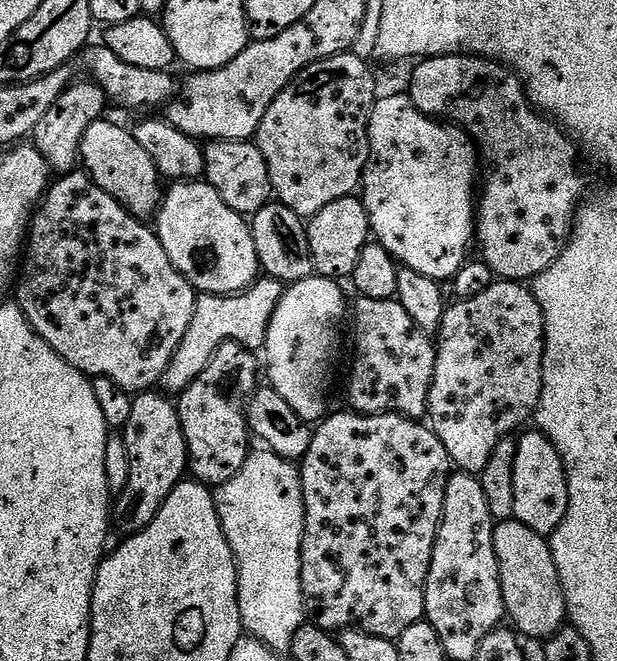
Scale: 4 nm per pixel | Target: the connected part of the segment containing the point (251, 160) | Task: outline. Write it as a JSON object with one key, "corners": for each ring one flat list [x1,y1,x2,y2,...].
{"corners":[[213,140,203,145,204,174,203,179,230,206,230,210,251,218,258,210,262,210,273,199,274,193,270,182,270,170,266,166,266,158,262,158,262,150,255,142,247,140]]}

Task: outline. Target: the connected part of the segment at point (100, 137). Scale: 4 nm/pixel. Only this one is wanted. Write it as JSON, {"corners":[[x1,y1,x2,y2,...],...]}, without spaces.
{"corners":[[108,119,94,121,86,130,86,134,82,134,80,164,83,171,133,216,155,217,162,199,162,177,154,166,154,158,150,158,150,154,146,154,146,150,138,146,127,127,124,129,122,125]]}

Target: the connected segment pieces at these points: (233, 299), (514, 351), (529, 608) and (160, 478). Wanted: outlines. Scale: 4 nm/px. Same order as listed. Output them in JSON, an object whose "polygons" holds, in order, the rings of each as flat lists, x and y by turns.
{"polygons":[[[260,278,252,287,245,292,237,292,235,296,197,295,190,330,186,330,186,338,182,338,178,350,174,350,174,358,170,358,170,366,166,366,159,387,168,394,185,392,196,381,198,374,206,370,210,358,214,358,214,350,228,340,253,350,263,349,270,318,274,318,274,310,284,296,284,290,285,285,278,280]],[[500,280,489,288,481,290,477,296,469,300,460,300,457,304,449,303,444,310,444,317,440,323,436,345,436,361,434,362,434,376,430,386,430,398,428,399,427,423,432,432,440,439,442,446,446,446,446,454,452,459,453,465,459,471,478,474,486,470,486,462,490,462,490,454,494,454,494,446,502,442,502,438,512,436,519,424,529,423,530,417,535,413,540,395,542,394,542,366,544,365,544,312,538,306,535,296,523,283,511,280]],[[511,520,499,521,492,529,494,538,494,550,500,567,500,585,502,586,502,598,504,599,504,610,511,627,521,637,529,636,532,640,543,642,562,627,565,627,568,607,562,590,562,582,558,578,558,566,554,566,552,557,552,545,543,536,539,536,530,526]],[[149,390,132,396,130,422,122,430,126,442,126,454,130,454,130,478,126,486,114,500,114,524,124,534,141,532,156,517,158,510,164,507,166,498,177,491,179,482,188,472,188,443,182,430,180,410,175,403,160,390]]]}

